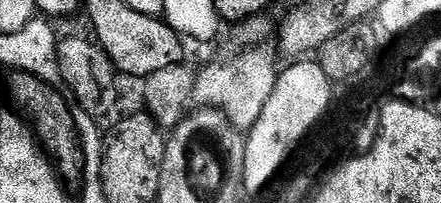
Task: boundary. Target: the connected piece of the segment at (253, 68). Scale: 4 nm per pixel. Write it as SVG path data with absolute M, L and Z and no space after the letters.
M251 47L240 55L231 55L228 59L219 59L216 63L209 64L203 72L200 70L195 76L192 104L199 109L208 107L219 111L234 127L244 133L250 132L275 88L276 52L272 51L267 47Z

